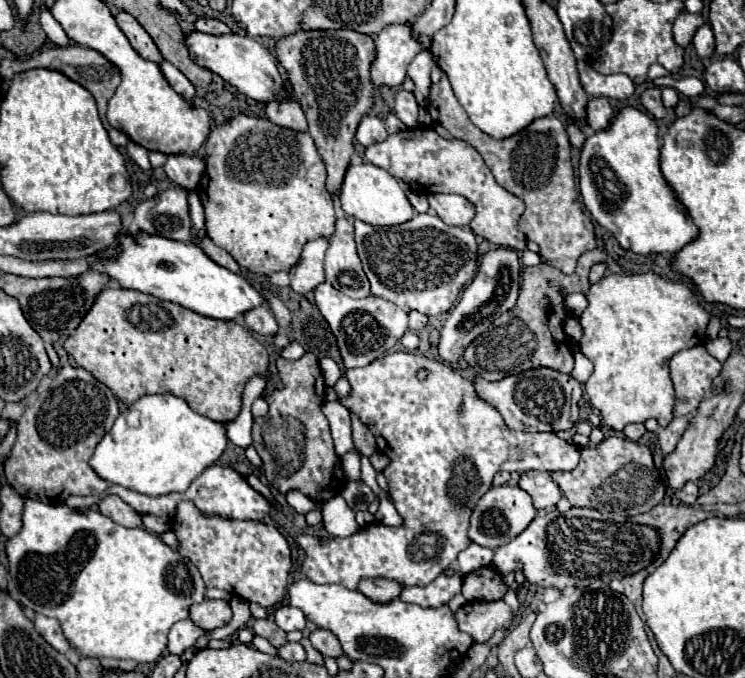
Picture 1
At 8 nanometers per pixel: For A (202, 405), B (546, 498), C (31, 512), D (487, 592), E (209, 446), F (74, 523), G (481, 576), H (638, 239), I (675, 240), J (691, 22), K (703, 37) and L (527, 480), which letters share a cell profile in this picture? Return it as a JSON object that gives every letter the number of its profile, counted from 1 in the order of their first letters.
{"A":1,"B":2,"C":3,"D":4,"E":5,"F":3,"G":4,"H":6,"I":6,"J":7,"K":8,"L":2}

